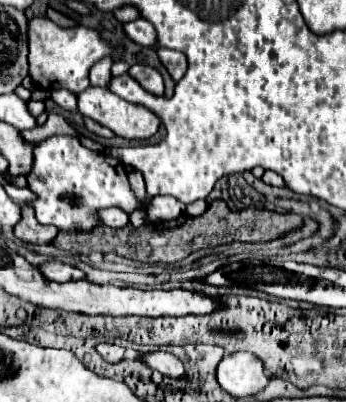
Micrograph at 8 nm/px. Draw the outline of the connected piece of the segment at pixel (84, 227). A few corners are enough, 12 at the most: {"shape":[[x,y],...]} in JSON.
{"shape":[[71,135],[35,145],[37,221],[93,231],[145,211],[121,161]]}

